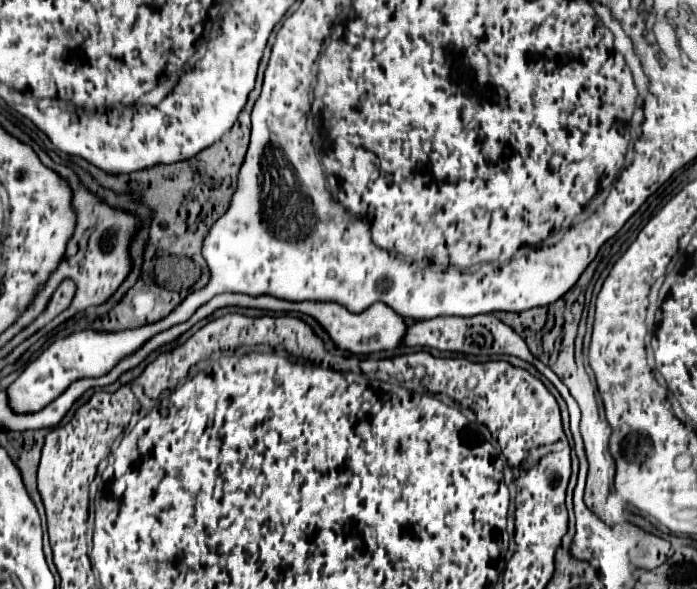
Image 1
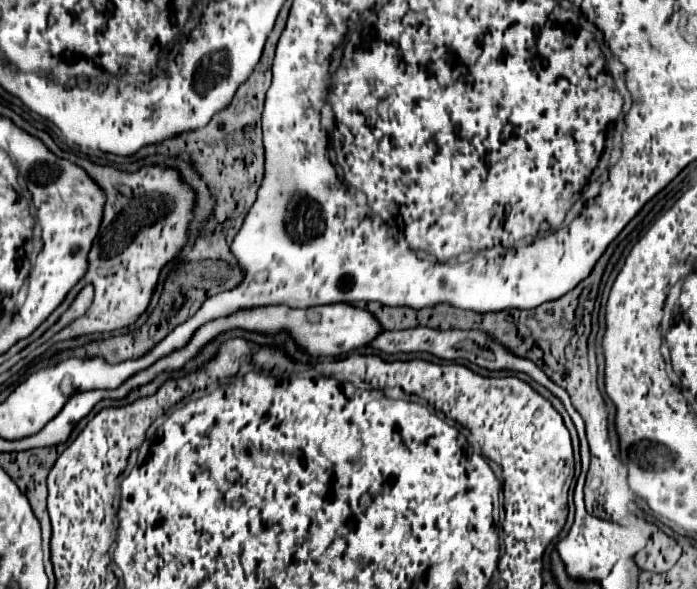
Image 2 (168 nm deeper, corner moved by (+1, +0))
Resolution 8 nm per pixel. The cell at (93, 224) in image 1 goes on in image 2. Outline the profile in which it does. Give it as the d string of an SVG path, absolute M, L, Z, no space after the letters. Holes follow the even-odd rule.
M75 158L79 166L87 170L87 174L105 190L107 204L105 204L105 218L99 230L99 236L93 242L93 248L89 252L89 272L85 276L85 282L91 282L95 286L95 300L89 312L69 324L61 332L61 340L79 338L85 334L101 334L101 332L113 332L130 327L139 320L139 316L146 311L151 302L151 296L155 292L155 286L159 282L161 268L175 260L183 246L187 244L187 228L193 220L193 208L195 208L195 190L191 190L179 170L169 166L143 166L135 172L121 172L111 166L99 166L85 158Z

